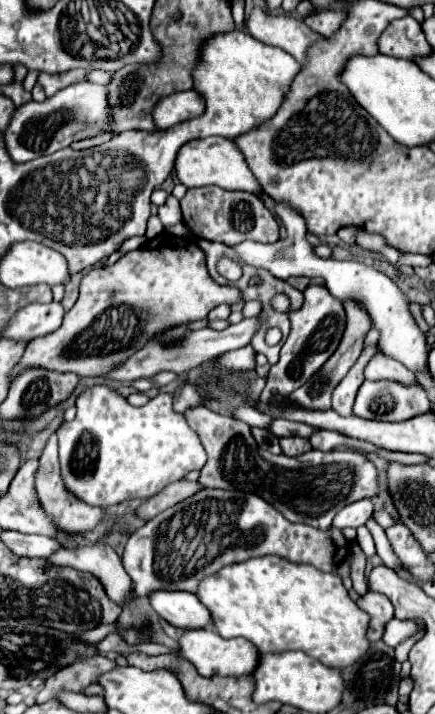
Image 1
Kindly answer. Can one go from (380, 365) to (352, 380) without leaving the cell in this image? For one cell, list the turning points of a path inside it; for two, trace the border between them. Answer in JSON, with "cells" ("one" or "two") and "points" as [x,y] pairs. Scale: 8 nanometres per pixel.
{"cells":"two","points":[[365,380],[364,370],[366,369],[368,362],[370,362],[370,360],[377,353]]}

